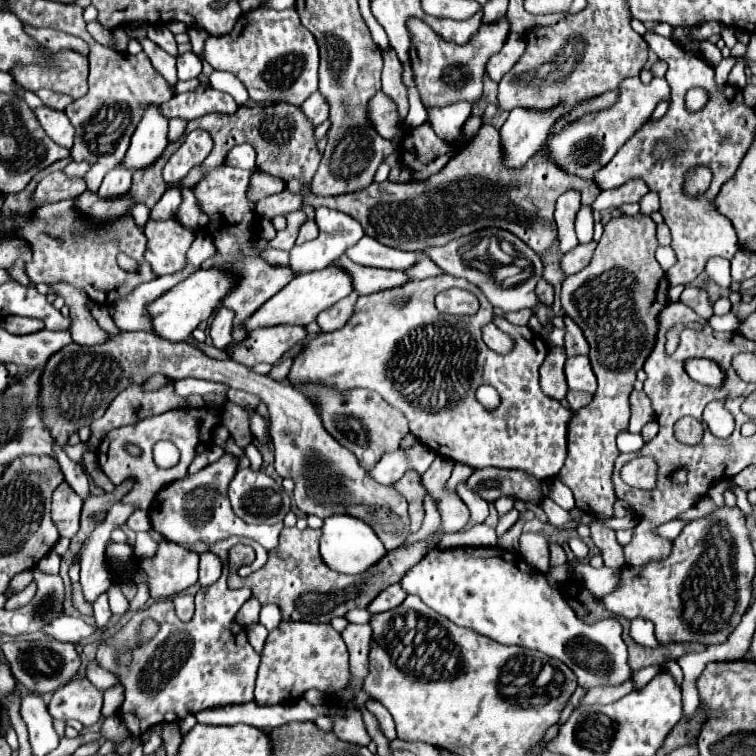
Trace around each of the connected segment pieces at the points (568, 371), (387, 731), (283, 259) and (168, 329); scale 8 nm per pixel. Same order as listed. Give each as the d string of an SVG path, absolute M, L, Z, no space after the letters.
M571 356L565 364L565 376L569 390L585 390L593 394L597 390L597 380L589 364L589 356Z
M369 700L367 708L369 708L369 712L377 718L379 728L381 728L381 732L385 734L385 738L387 738L389 742L391 742L391 740L395 740L395 738L397 738L397 734L395 734L395 722L393 722L391 714L389 714L389 712L379 704L379 702L373 702L373 700Z
M269 248L269 252L263 252L261 258L267 260L269 264L279 264L279 266L287 266L287 262L289 262L289 254L287 252L273 250L273 248Z
M219 268L193 272L189 278L179 282L175 288L167 290L157 300L147 304L153 332L159 338L169 340L169 342L187 342L191 332L199 326L199 322L207 320L213 314L213 310L219 306L221 298L231 290L231 286L233 286L233 278Z

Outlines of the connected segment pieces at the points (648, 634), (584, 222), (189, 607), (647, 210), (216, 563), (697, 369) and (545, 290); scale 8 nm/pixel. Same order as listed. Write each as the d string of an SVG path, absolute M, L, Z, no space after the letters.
M633 620L631 622L631 638L641 644L641 646L653 646L653 648L659 648L661 644L655 640L655 634L653 634L653 624L647 622L647 620Z
M581 206L581 210L577 212L577 220L575 220L575 232L577 232L579 244L589 244L591 242L591 236L593 236L593 214L591 214L591 208Z
M177 594L173 598L173 604L175 604L179 620L191 620L193 616L193 596L191 594Z
M649 192L649 194L645 194L645 196L641 198L639 206L641 206L641 212L649 216L651 212L657 212L657 210L659 210L659 196L657 196L655 192Z
M205 552L201 554L201 564L199 564L199 584L201 586L209 586L213 584L223 570L223 562L217 554L213 552Z
M685 360L685 372L695 382L709 384L709 386L719 386L721 380L725 378L723 370L713 360Z
M541 278L541 280L537 282L535 294L537 294L537 298L539 298L545 306L551 306L551 304L553 304L553 286L551 286L545 278Z

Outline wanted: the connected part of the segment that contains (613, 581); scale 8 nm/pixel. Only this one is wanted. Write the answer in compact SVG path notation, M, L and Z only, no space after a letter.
M575 560L569 562L569 566L583 574L583 584L595 598L609 594L617 586L619 570L613 570L613 568L607 568L607 566L593 568L591 564L577 564Z

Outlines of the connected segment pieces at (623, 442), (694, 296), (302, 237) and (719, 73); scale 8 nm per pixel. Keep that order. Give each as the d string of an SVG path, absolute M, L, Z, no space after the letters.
M621 432L617 436L617 442L619 442L619 450L621 452L637 452L639 450L639 434Z
M687 286L679 298L685 306L689 306L695 314L699 314L701 318L711 318L713 316L713 310L711 310L711 302L707 298L707 292L701 290L701 288L693 288L693 286Z
M307 220L305 224L301 224L299 228L299 236L297 236L297 244L303 244L307 240L317 238L317 224L313 220Z
M725 58L717 68L715 68L715 84L717 88L723 88L725 82L727 82L727 76L731 72L731 68L735 66L735 60L733 58Z

